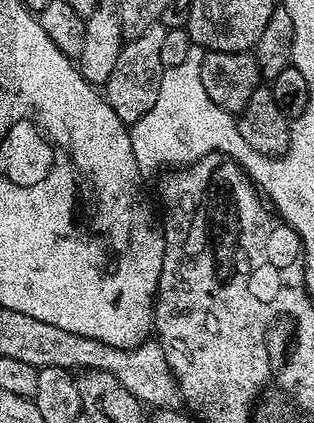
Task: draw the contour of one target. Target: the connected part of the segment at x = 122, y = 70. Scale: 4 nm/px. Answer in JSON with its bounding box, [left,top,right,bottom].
[105,24,167,124]

